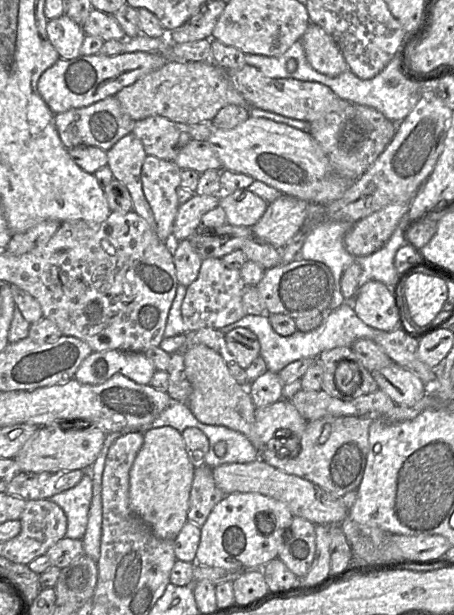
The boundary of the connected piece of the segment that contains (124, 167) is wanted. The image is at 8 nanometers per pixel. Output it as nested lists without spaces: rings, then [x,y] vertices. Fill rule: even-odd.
[[[129,133],[107,150],[106,155],[106,166],[111,170],[113,177],[129,191],[133,203],[132,210],[156,233],[154,215],[141,184],[141,167],[146,157],[142,142],[133,133]]]

